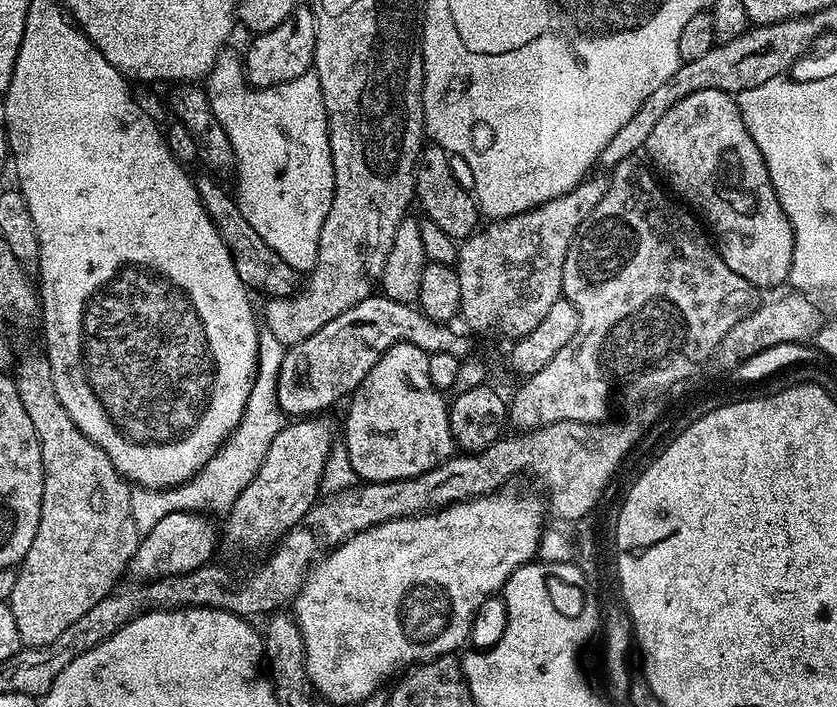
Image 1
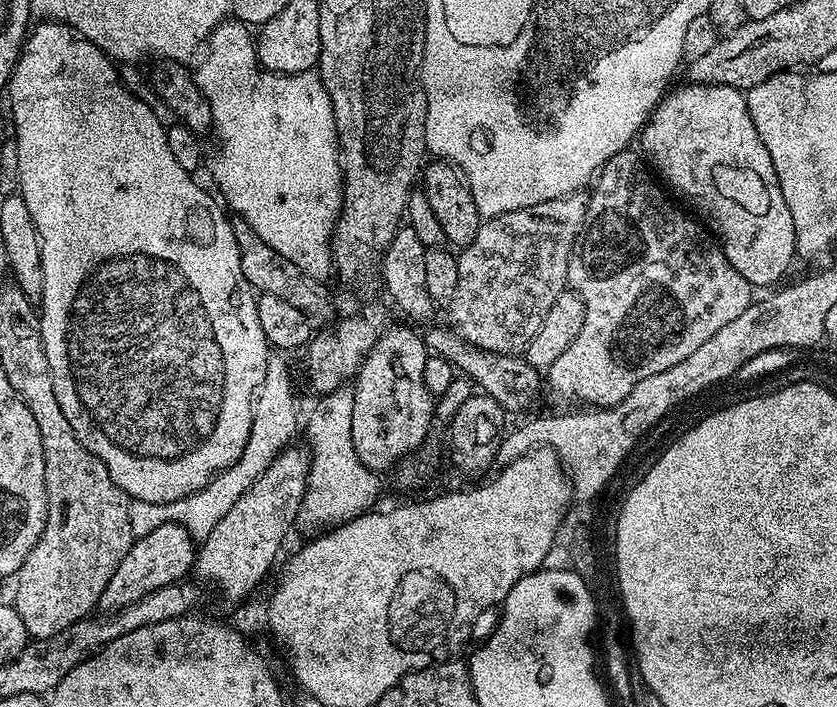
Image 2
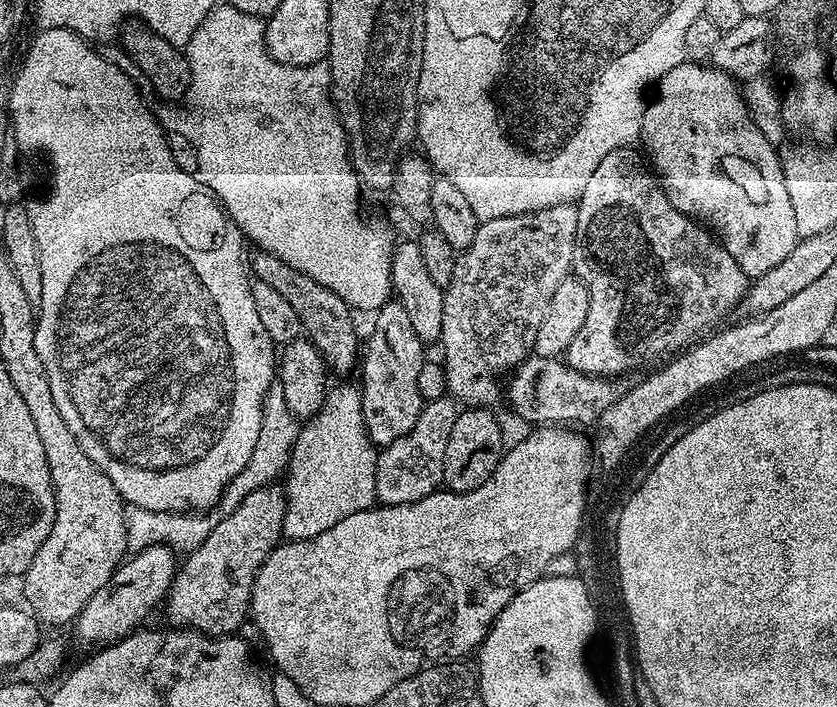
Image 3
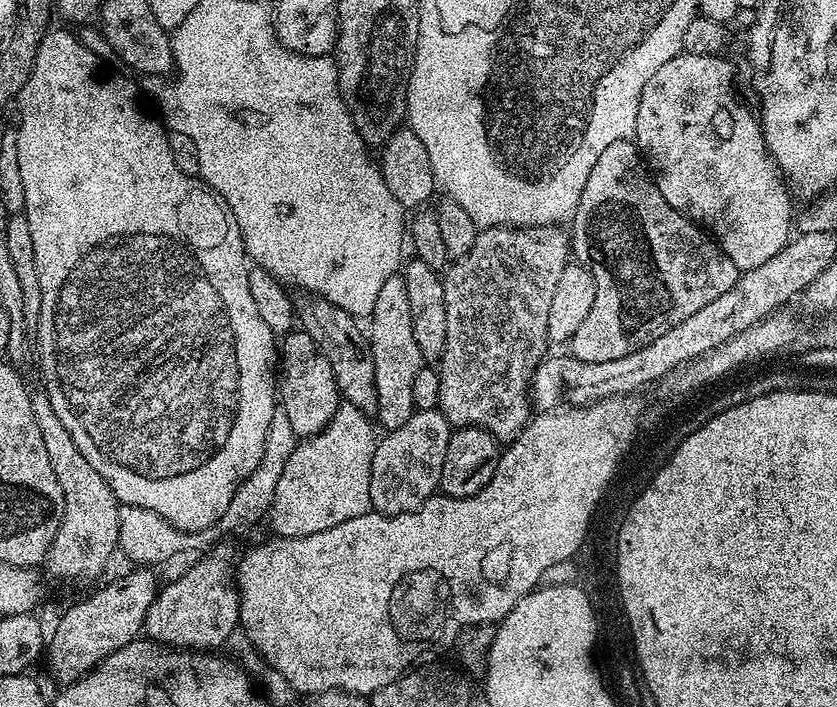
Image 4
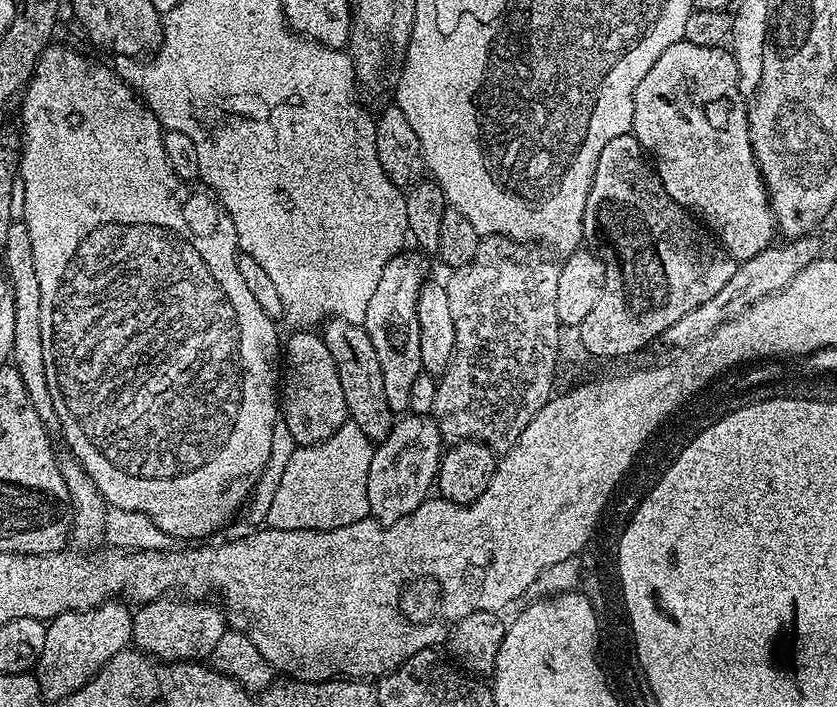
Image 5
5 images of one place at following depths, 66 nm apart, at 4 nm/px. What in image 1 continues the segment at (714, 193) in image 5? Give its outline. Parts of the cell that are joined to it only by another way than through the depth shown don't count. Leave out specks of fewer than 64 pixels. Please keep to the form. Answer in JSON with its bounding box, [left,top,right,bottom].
[646,88,796,290]

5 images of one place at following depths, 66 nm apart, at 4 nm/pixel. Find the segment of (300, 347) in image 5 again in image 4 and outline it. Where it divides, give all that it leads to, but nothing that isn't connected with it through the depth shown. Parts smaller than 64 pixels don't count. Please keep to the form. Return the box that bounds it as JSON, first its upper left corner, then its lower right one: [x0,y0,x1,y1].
[278,330,342,438]

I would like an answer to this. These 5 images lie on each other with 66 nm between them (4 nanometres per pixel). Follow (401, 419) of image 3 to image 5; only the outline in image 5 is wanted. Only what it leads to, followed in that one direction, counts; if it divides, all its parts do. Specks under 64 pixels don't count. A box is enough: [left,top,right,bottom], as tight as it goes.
[362,251,428,414]

